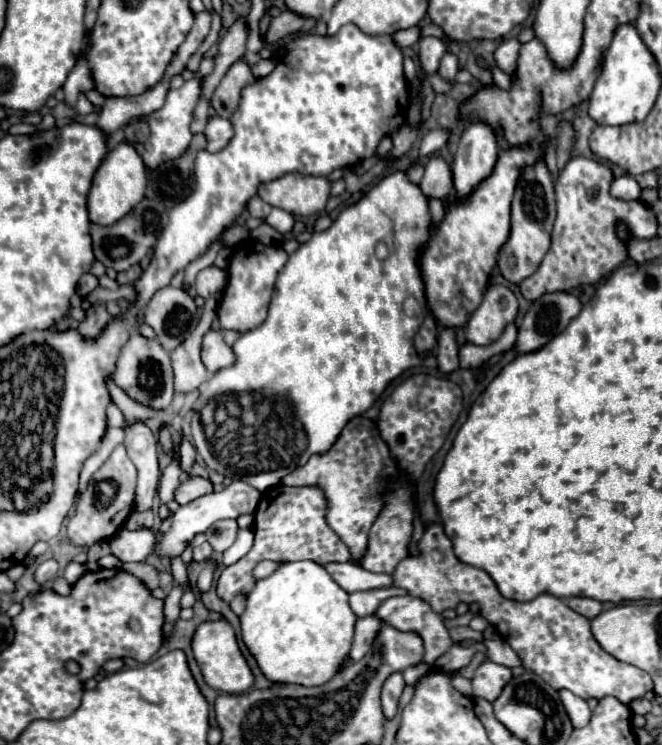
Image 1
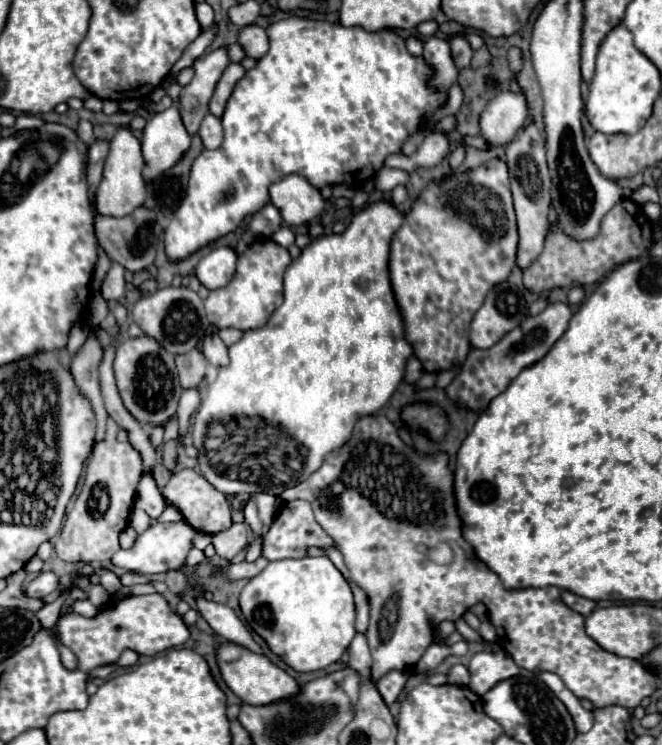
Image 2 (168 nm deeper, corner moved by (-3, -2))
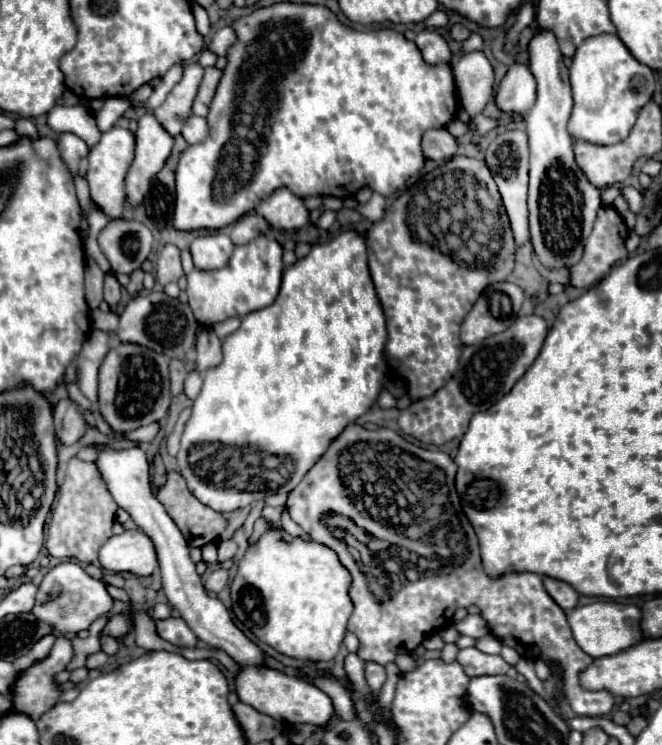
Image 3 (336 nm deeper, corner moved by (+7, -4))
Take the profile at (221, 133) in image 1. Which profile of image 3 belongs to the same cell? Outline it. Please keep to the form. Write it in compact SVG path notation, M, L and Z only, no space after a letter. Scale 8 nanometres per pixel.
M191 115L185 119L183 123L183 129L181 129L181 135L185 137L185 141L189 145L193 143L201 143L205 139L205 133L207 133L207 121L203 117L197 117L197 115Z

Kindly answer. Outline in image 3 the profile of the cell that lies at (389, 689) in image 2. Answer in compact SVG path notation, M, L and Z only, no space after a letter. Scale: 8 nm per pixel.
M367 661L365 663L365 681L371 689L381 689L383 683L385 683L385 667L379 665L379 663L373 663L373 661Z

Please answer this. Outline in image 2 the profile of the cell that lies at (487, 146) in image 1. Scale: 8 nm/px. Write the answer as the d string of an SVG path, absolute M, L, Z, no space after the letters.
M501 91L481 113L479 131L489 147L507 145L527 117L527 99L523 93Z

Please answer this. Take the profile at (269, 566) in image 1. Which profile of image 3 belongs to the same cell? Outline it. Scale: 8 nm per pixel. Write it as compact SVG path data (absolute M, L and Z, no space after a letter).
M215 569L205 581L205 589L211 593L219 593L227 585L227 579L229 579L229 573L225 569Z

